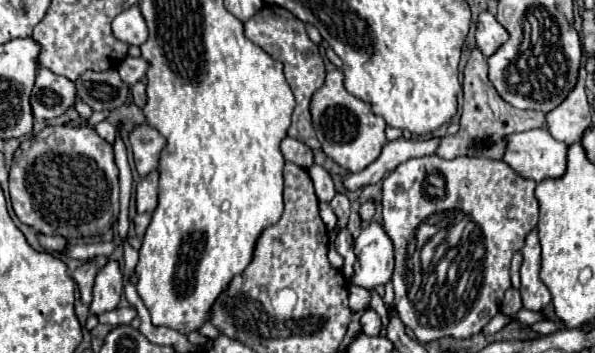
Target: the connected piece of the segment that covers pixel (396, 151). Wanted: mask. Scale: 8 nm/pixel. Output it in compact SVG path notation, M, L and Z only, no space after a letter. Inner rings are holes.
M399 137L395 141L387 141L381 155L363 171L353 173L345 179L345 187L349 191L355 191L363 185L369 183L377 183L379 179L383 179L389 171L393 171L399 163L413 159L413 157L425 157L437 151L441 143L441 137L429 137L429 139L405 139Z

